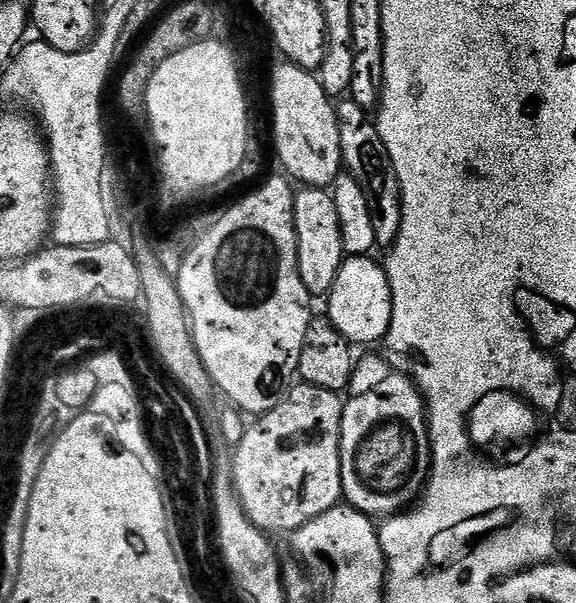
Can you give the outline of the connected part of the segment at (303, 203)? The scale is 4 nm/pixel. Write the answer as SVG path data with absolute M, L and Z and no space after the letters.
M298 188L293 198L293 214L297 232L299 275L303 279L303 287L307 287L307 291L314 298L324 298L333 290L335 275L339 275L339 267L347 256L339 227L339 211L335 211L332 192L328 188Z

